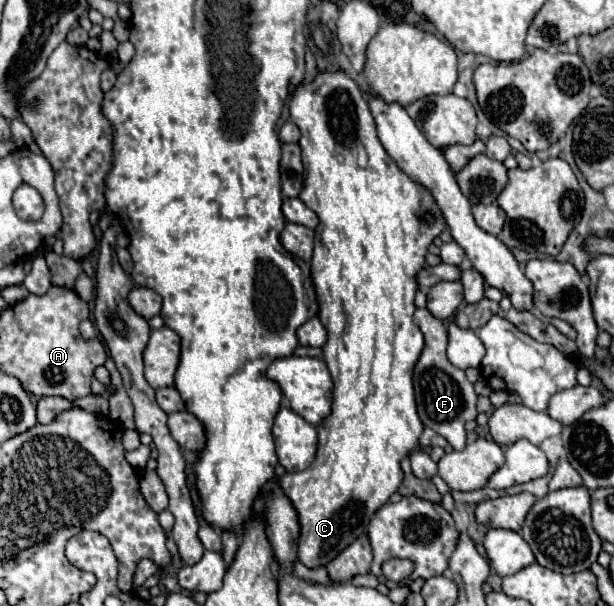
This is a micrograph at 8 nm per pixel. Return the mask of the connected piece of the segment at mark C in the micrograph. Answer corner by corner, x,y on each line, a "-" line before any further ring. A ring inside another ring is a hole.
324,72
318,74
314,82
310,84
300,84
292,96
290,102
290,120
300,128
302,138
300,138
300,148
302,148
302,162
304,162
304,170
306,170
306,180
304,180
304,188
300,192
300,200
316,212
318,216
318,228
316,228
316,240
314,240
314,256
310,262
310,272
312,272
312,282
314,282
314,290
316,290
316,300
320,304
318,308
318,318
324,324
328,338
326,344
322,346
324,352
324,362
330,370
330,376
334,380
334,400
332,400
332,414
328,418
324,418
316,430
318,430
318,452
316,452
316,460
310,468
306,468
304,472
290,472
286,476
280,478
280,486
284,488
286,496
292,500
294,508
298,510
298,518
300,518
300,542
298,542
298,560
304,562
310,568
316,566
326,566
330,560
336,558
336,554
340,554
350,542
354,542
362,532
364,526
370,522
370,518
376,514
376,510
380,506
384,506
390,498
390,494
394,494
402,482
402,468
400,468
400,460
406,458
416,446
418,446
418,438
424,430
418,412
416,412
416,402
414,402
414,388
412,388
412,372
414,372
414,364
420,358
420,352
424,348
424,338
422,332
418,330
418,326
412,322
414,316
414,298
416,298
416,276
420,270
426,268
426,254
428,254
428,246
432,244
432,240
444,230
446,222
442,218
440,208
436,206
432,194
428,190
424,190
420,184
412,182
398,166
396,162
388,156
388,152
384,150
382,142
376,136
376,122
370,114
368,102
364,100
362,90
356,86
356,82
346,76
344,72

